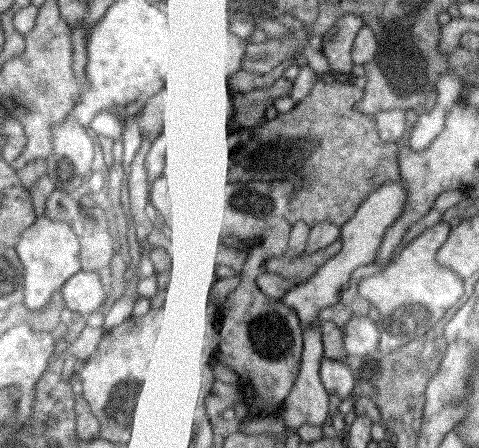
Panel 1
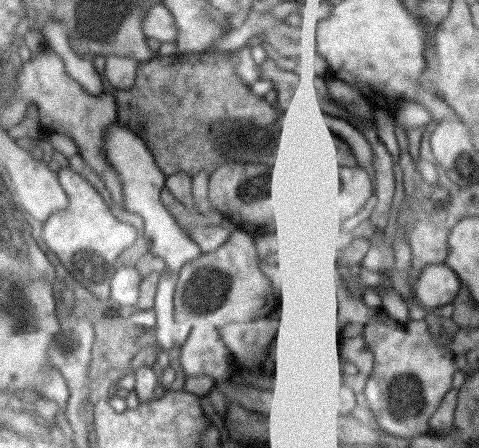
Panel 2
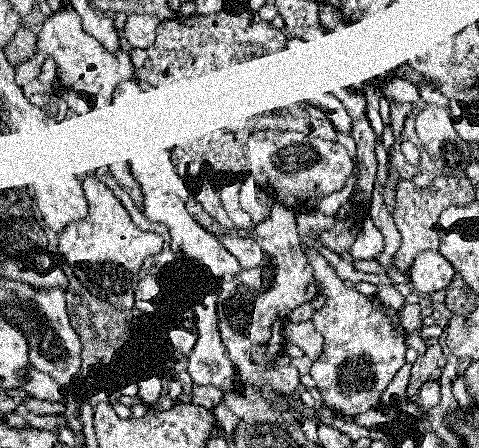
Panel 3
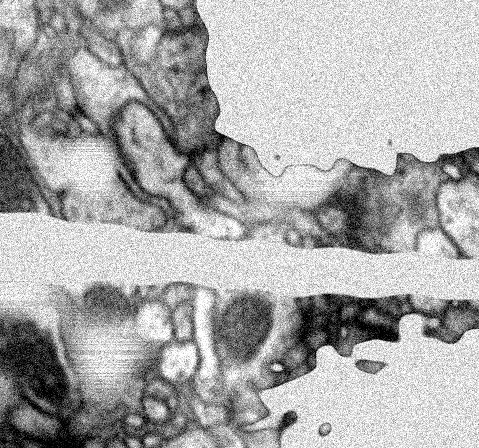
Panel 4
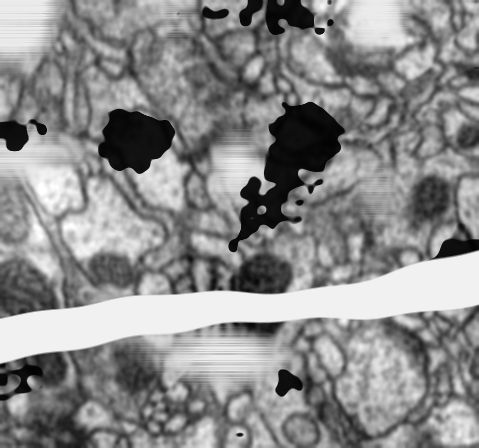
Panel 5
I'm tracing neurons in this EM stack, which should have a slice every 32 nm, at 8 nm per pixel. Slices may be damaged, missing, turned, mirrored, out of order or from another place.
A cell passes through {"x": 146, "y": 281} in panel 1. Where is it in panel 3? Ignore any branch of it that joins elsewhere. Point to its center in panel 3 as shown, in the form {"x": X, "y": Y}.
{"x": 365, "y": 267}

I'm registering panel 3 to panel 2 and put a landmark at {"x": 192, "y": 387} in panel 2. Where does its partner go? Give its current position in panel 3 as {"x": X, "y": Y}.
{"x": 201, "y": 399}

